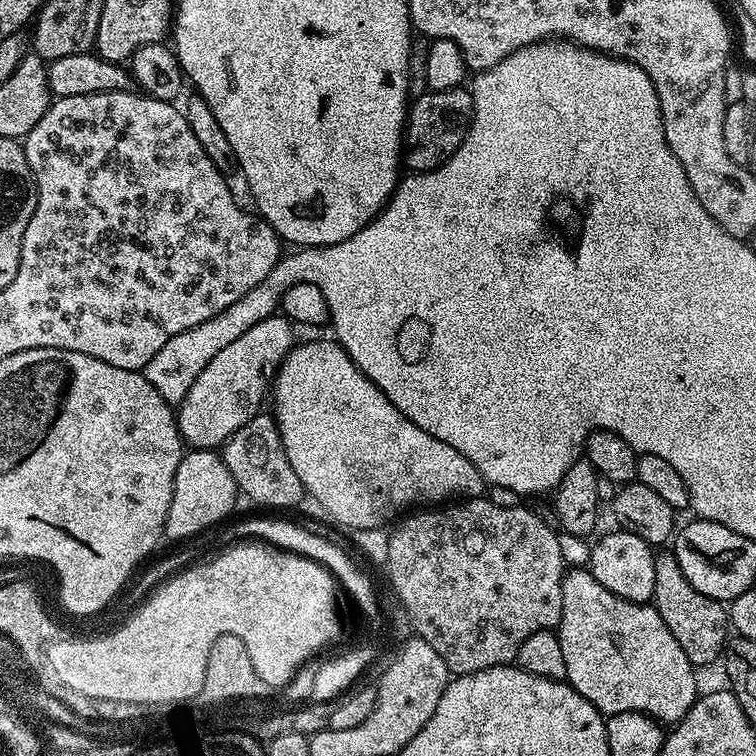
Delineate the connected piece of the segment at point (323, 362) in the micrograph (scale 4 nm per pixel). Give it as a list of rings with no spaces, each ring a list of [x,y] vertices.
[[[335,339],[316,340],[313,344],[297,343],[289,350],[271,381],[270,404],[271,400],[273,406],[276,407],[276,412],[274,411],[276,428],[280,431],[286,458],[290,458],[290,466],[294,466],[294,474],[298,474],[305,493],[309,497],[313,496],[328,511],[329,518],[344,528],[352,528],[351,530],[384,528],[387,525],[387,520],[395,521],[405,510],[412,510],[417,506],[440,506],[463,496],[480,498],[485,495],[486,481],[474,466],[474,462],[470,462],[470,458],[466,458],[466,454],[458,454],[458,450],[454,450],[454,446],[446,446],[446,442],[438,442],[438,438],[434,438],[434,434],[426,434],[426,430],[422,430],[422,426],[414,426],[414,422],[410,422],[410,418],[406,418],[402,414],[402,410],[398,410],[398,406],[394,406],[394,402],[390,402],[390,398],[386,398],[386,394],[382,394],[382,390],[378,390],[378,386],[374,386],[374,382],[370,382],[370,378],[366,378],[366,374],[362,374],[362,370],[358,370],[356,363],[348,357],[346,350],[340,347]]]

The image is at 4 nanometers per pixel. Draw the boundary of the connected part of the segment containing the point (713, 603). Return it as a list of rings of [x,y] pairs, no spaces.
[[[660,550],[656,552],[654,562],[654,594],[651,603],[662,614],[662,622],[666,622],[666,630],[674,634],[678,646],[686,653],[686,658],[694,666],[712,664],[721,659],[725,647],[730,639],[730,621],[728,609],[723,603],[706,594],[702,590],[694,590],[682,574],[682,566],[678,566],[675,555],[671,551]]]

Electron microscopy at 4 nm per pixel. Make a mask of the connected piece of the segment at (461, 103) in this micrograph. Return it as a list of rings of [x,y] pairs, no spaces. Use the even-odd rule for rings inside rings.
[[[467,87],[431,90],[411,101],[406,121],[406,151],[402,160],[413,173],[441,168],[462,146],[472,126],[472,94]]]

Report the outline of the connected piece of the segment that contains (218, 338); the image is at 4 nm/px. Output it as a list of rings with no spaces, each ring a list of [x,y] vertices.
[[[262,278],[262,282],[258,282],[254,290],[246,290],[246,294],[242,294],[242,298],[234,302],[234,306],[226,306],[226,310],[214,314],[214,318],[206,318],[206,322],[198,326],[182,330],[182,334],[174,334],[174,338],[170,338],[170,342],[166,342],[166,346],[162,346],[162,350],[158,350],[154,358],[150,358],[150,362],[142,370],[144,377],[150,382],[150,386],[154,386],[154,390],[158,390],[158,394],[162,394],[162,398],[166,398],[168,404],[178,406],[182,398],[186,398],[186,390],[194,386],[194,378],[202,374],[206,362],[210,362],[210,358],[214,358],[218,350],[230,346],[234,338],[242,338],[242,334],[246,334],[250,326],[258,326],[260,320],[268,317],[268,304],[272,304],[272,300],[268,300],[268,279]]]

